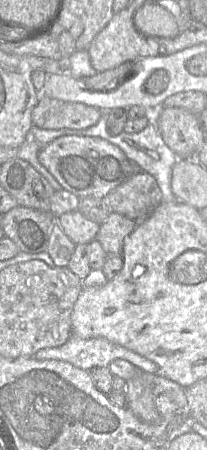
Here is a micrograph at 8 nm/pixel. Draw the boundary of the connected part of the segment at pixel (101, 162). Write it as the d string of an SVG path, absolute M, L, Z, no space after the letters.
M61 136L42 147L39 162L61 187L77 197L105 198L120 184L133 176L133 163L116 145L100 137Z

